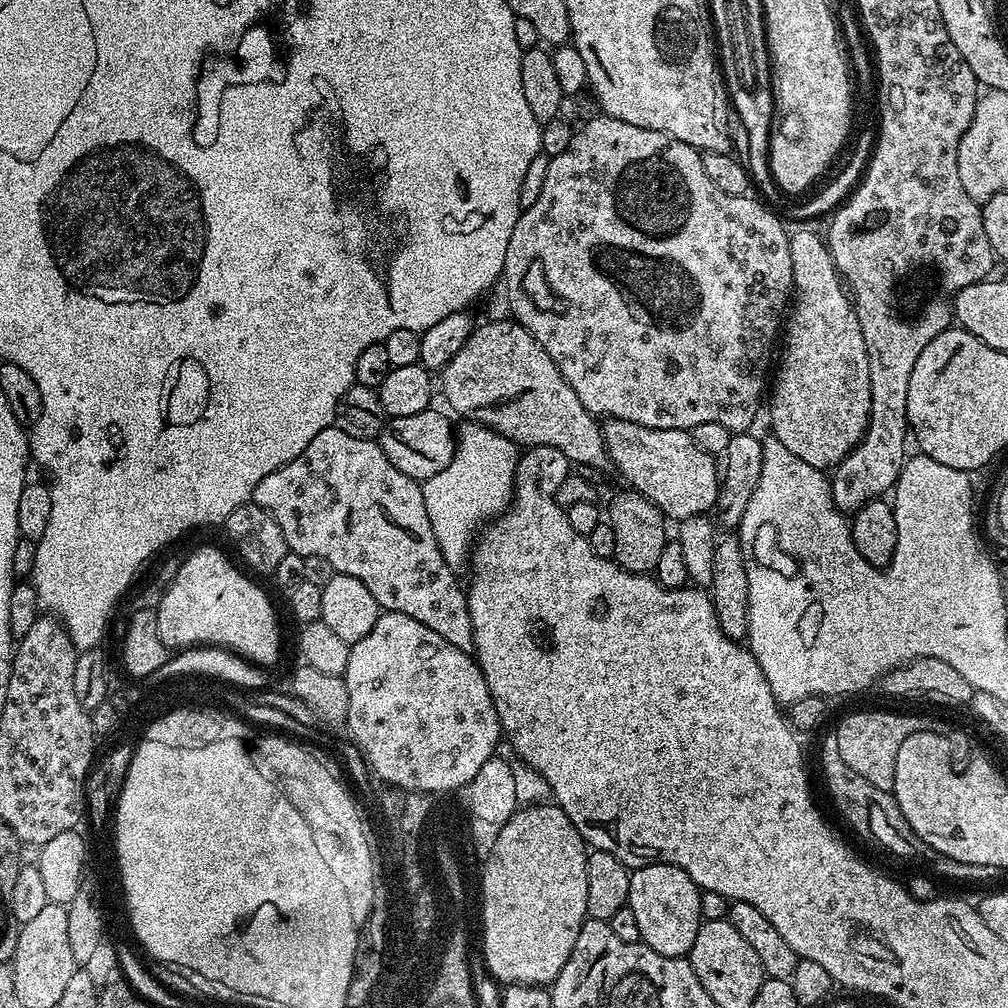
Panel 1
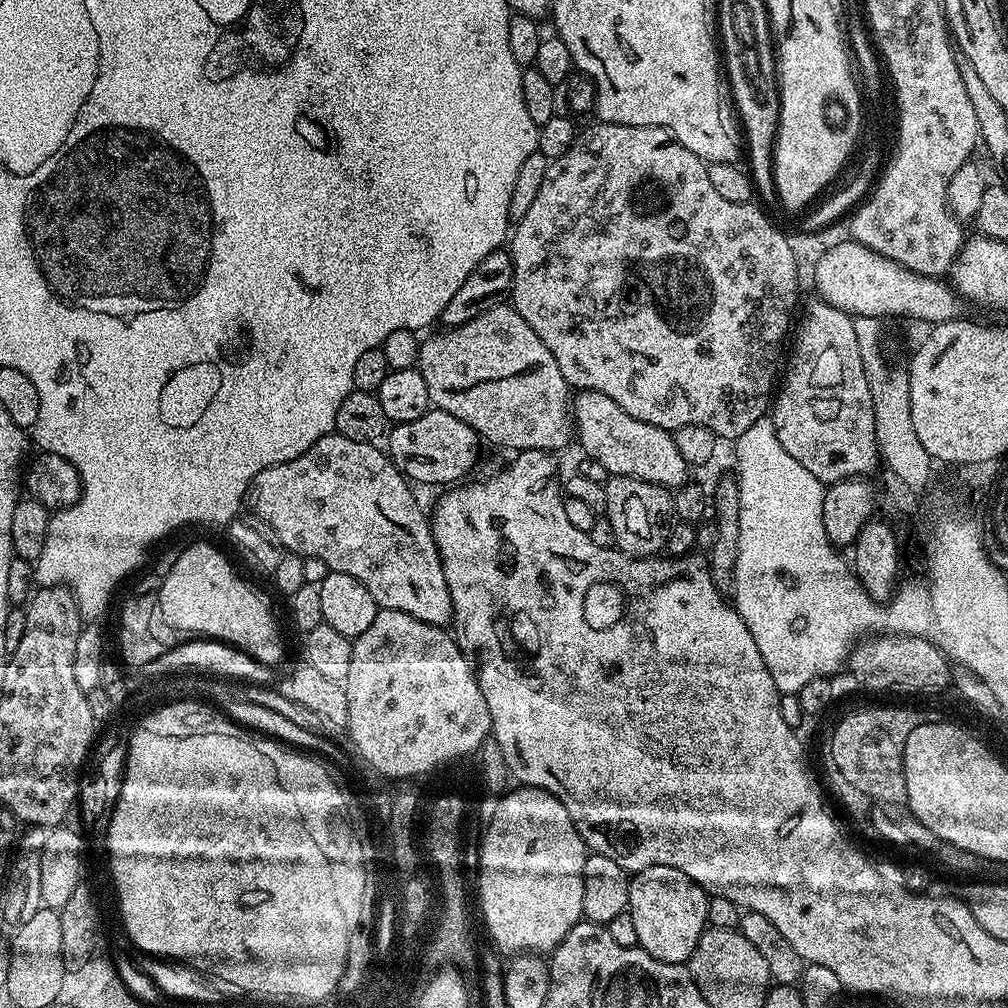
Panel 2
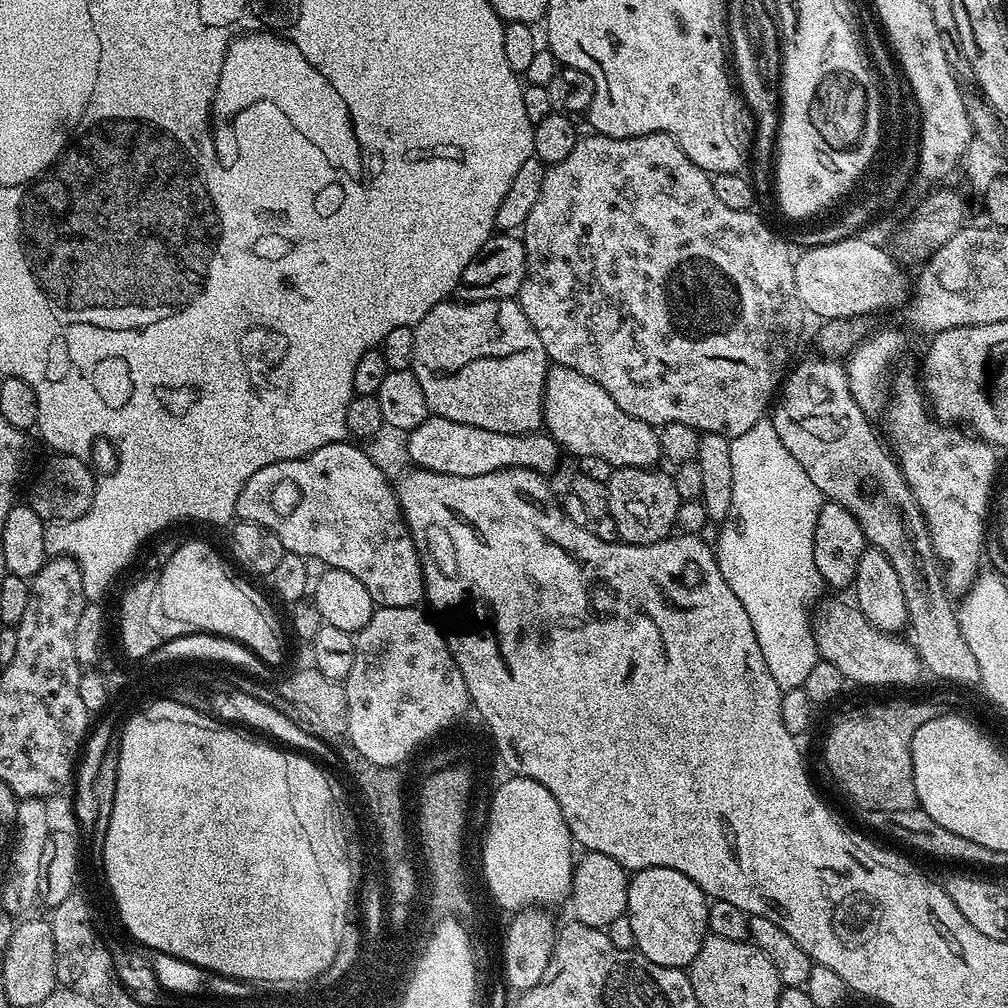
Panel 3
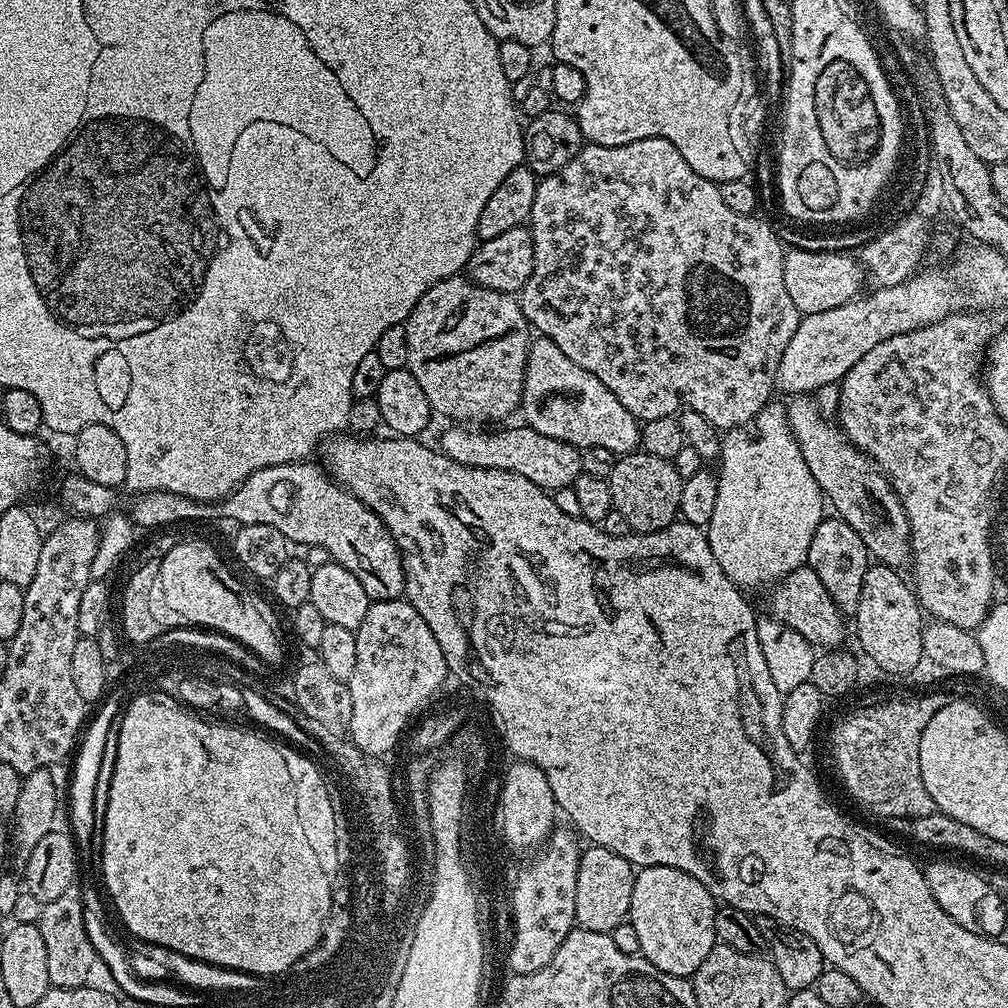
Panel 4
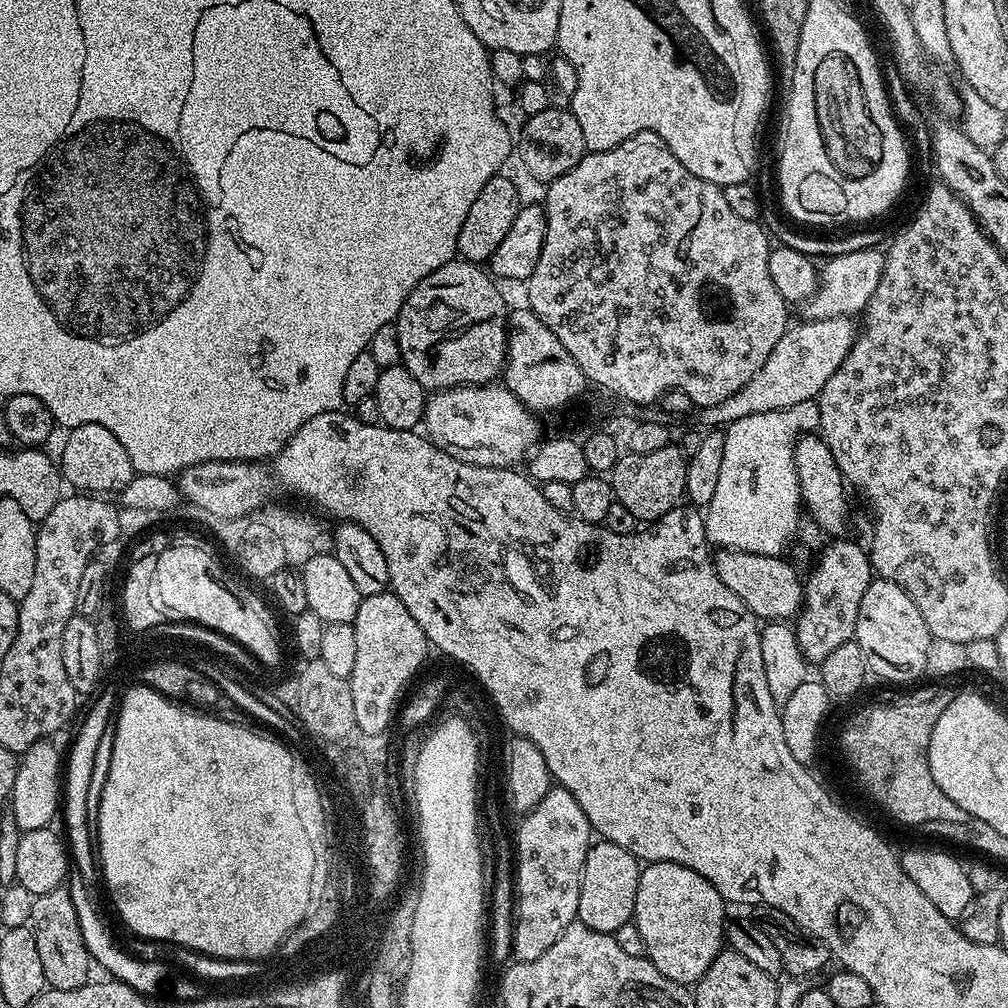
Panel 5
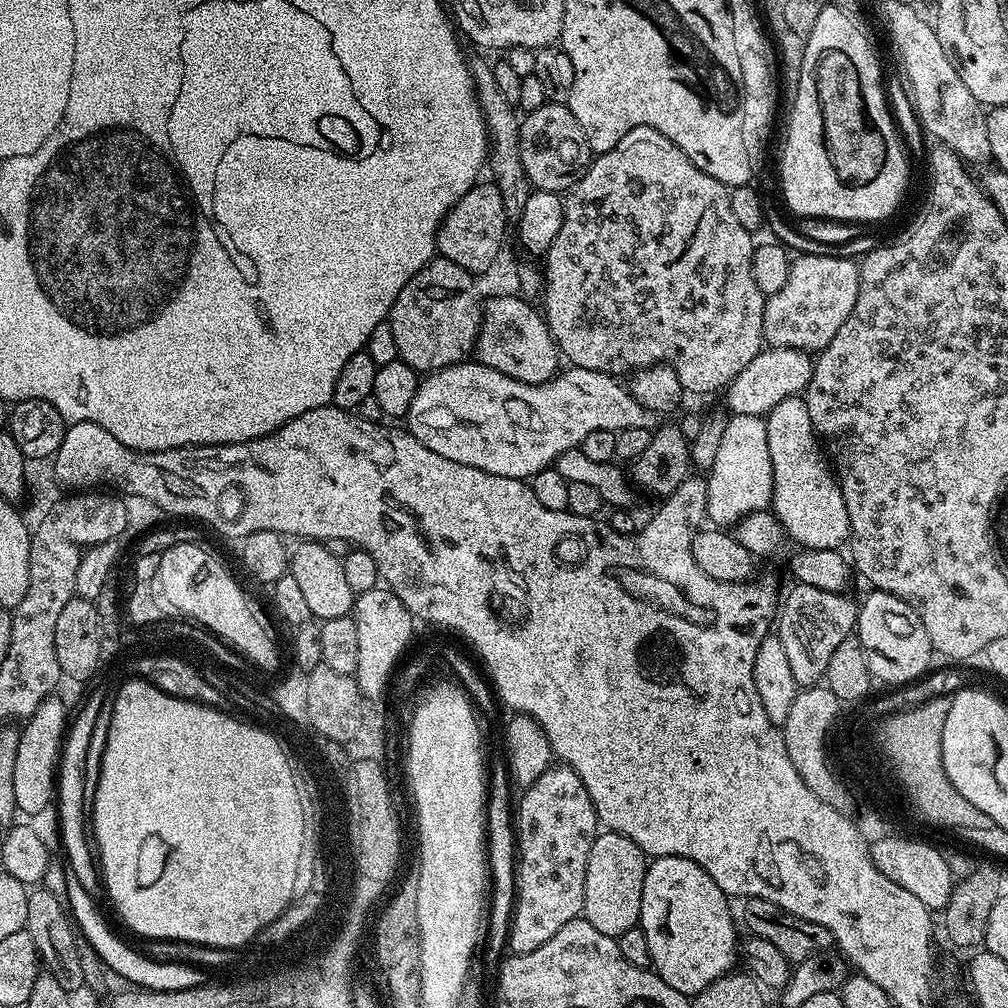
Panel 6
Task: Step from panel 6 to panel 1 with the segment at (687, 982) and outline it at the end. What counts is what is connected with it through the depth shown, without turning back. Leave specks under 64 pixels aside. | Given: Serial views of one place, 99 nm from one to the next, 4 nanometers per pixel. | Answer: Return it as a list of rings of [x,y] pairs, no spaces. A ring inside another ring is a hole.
[[[644,864],[635,869],[626,906],[634,910],[642,943],[663,956],[687,957],[702,923],[700,894],[690,874],[673,864]]]

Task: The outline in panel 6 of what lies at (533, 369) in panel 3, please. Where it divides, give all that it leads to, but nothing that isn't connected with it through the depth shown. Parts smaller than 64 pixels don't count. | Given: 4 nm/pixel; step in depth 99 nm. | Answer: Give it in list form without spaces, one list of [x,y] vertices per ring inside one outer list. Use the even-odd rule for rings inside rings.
[[[434,258],[394,298],[394,306],[388,312],[387,324],[394,330],[394,343],[398,345],[398,357],[405,360],[417,374],[431,374],[448,368],[451,364],[467,361],[476,347],[476,336],[480,332],[480,320],[484,317],[482,297],[477,288],[477,277],[454,266],[454,262],[443,258]]]

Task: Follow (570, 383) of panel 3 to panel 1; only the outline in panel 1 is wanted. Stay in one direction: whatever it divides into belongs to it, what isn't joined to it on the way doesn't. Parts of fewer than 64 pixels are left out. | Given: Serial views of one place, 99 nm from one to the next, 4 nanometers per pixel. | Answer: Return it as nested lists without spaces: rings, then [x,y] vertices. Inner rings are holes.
[[[605,419],[604,445],[611,467],[617,468],[631,487],[659,508],[669,521],[713,511],[720,492],[721,473],[717,461],[706,450],[698,450],[691,431],[683,428],[647,428],[638,422]]]

